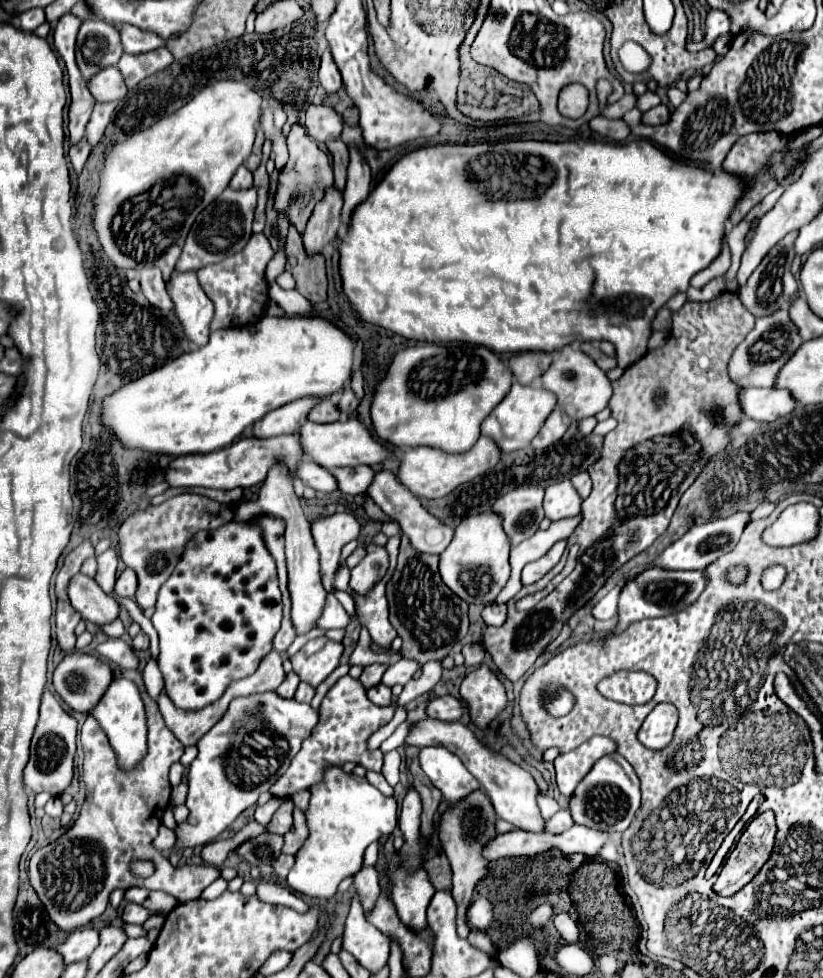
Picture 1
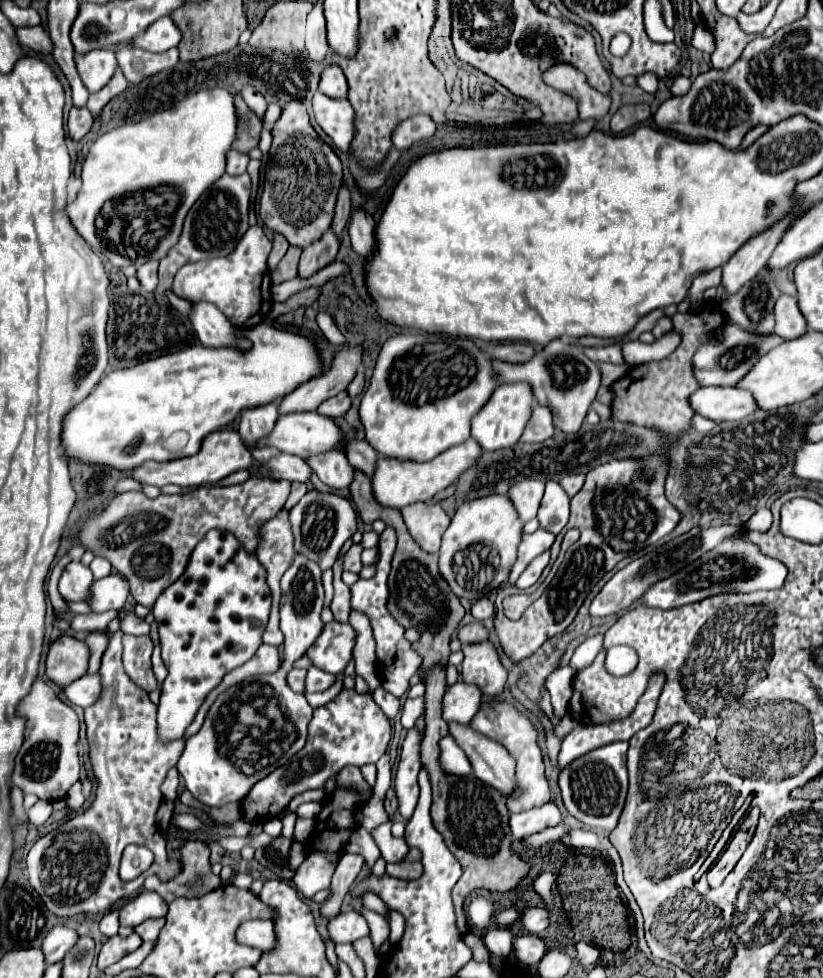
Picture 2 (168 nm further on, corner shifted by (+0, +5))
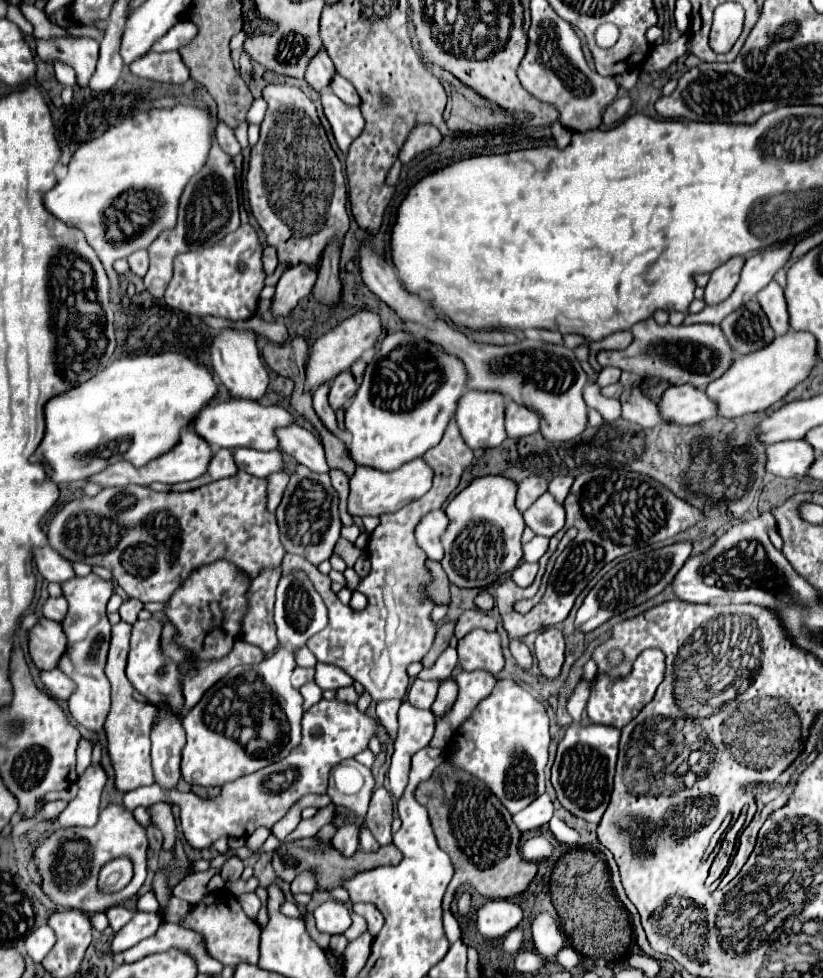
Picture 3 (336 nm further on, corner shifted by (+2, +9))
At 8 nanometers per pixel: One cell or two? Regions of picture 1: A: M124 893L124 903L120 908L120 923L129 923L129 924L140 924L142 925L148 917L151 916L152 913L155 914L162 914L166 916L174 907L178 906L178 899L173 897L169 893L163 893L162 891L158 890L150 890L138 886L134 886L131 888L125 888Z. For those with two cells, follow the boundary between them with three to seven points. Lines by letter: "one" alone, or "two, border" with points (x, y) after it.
A: two, border (124, 902), (132, 901), (142, 904), (151, 913)

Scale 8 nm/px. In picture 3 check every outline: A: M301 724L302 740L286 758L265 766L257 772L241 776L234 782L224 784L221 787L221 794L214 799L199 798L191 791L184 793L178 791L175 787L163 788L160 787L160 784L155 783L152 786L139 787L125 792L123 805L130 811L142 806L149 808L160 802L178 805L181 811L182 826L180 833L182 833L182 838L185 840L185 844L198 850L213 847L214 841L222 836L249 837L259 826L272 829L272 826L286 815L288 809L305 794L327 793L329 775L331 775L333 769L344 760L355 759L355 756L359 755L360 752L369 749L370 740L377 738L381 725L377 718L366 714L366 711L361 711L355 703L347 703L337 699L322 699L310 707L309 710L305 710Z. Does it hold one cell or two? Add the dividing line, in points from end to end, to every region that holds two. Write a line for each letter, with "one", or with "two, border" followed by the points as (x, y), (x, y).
A: one

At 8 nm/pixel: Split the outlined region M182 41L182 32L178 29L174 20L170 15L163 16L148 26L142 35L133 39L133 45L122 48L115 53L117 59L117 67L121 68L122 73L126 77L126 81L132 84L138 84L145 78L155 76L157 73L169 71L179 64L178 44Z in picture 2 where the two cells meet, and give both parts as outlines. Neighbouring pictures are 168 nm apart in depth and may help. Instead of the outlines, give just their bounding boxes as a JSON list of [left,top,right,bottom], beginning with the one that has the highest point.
[[133,15,182,53],[115,45,179,84]]

